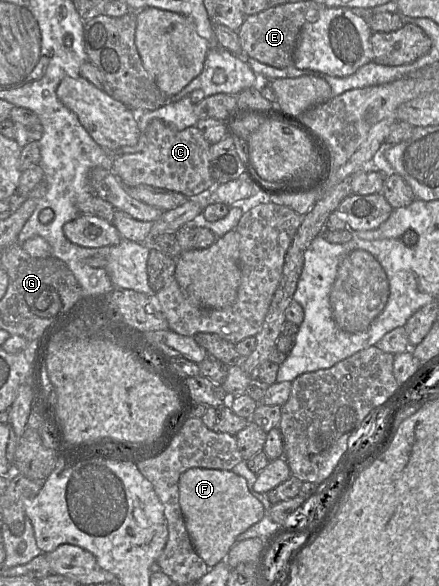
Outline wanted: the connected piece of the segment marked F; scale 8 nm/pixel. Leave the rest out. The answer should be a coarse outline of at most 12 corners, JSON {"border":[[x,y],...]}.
{"border":[[190,468],[178,489],[209,568],[266,514],[232,470]]}

